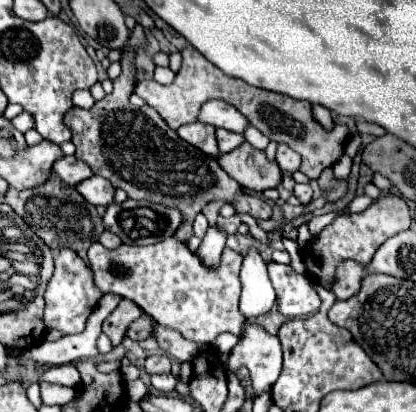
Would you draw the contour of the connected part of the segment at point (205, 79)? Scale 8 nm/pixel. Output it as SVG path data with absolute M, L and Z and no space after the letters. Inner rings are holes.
M195 48L181 50L183 54L183 66L177 72L173 84L163 86L155 80L141 80L135 88L135 94L141 96L151 108L155 108L161 116L165 116L165 122L169 128L177 130L181 124L197 120L197 112L201 110L201 104L207 100L223 100L231 106L235 106L243 116L249 118L249 122L261 130L269 140L285 142L289 144L299 156L303 158L301 172L309 178L319 178L323 168L331 166L345 150L345 142L349 138L349 130L343 126L343 132L325 132L315 118L311 116L311 104L305 100L295 98L283 98L283 94L263 90L249 86L247 82L223 74L217 66L213 66L205 56L201 56Z

